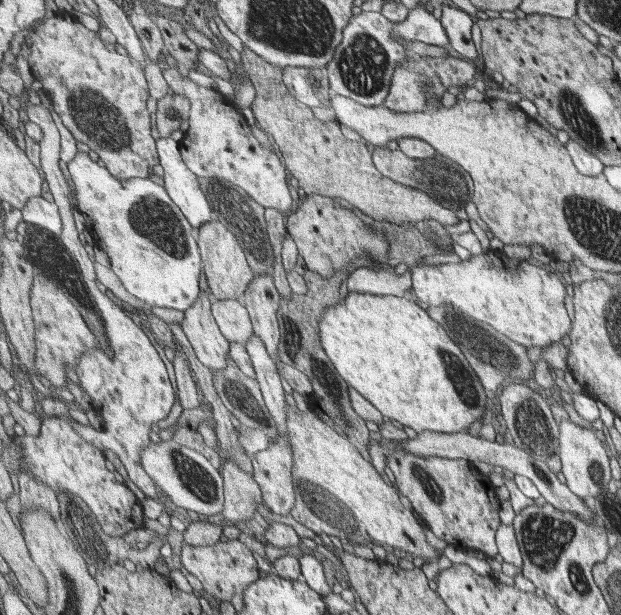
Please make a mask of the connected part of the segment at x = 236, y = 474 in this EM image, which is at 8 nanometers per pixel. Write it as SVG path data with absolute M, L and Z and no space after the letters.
M227 460L221 471L226 495L226 508L222 514L241 526L258 514L259 503L267 507L265 493L255 473L248 473L236 461Z

